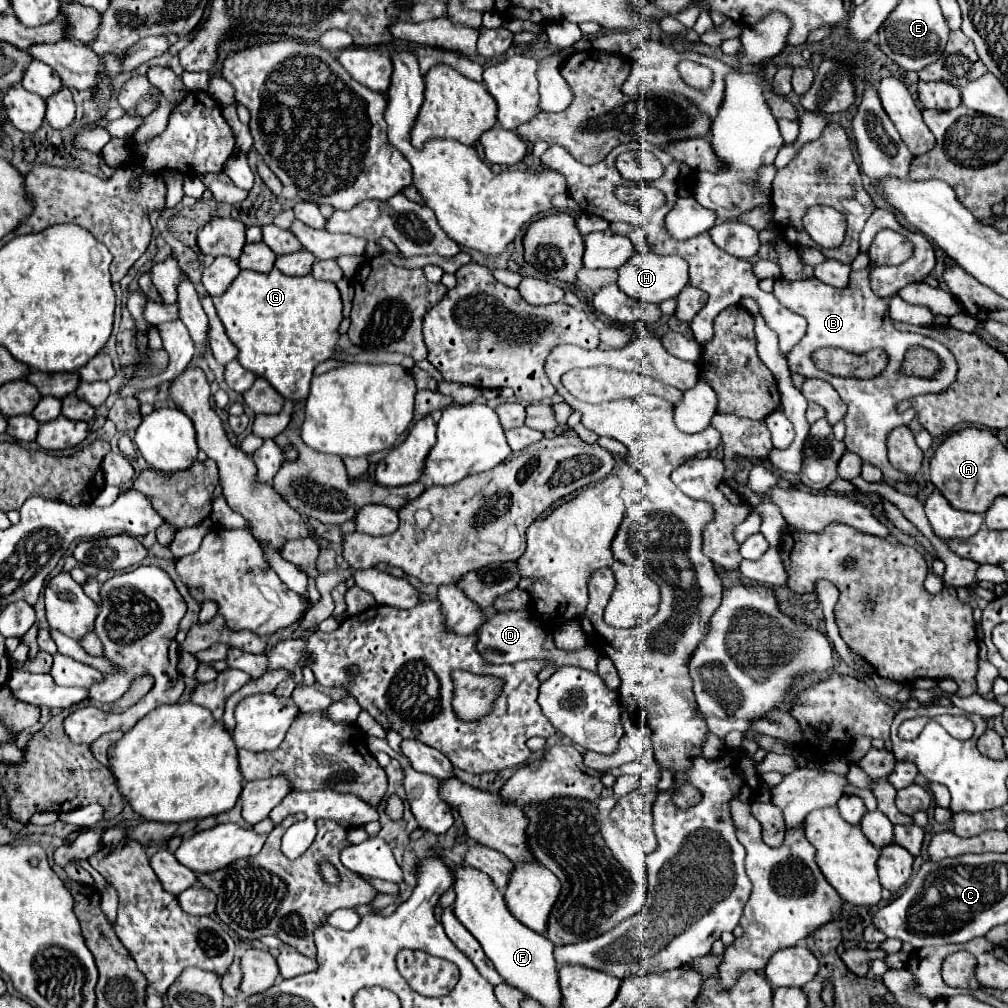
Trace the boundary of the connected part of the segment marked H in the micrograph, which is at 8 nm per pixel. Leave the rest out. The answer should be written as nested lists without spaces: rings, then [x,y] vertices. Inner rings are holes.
[[[635,253],[621,269],[617,269],[619,289],[643,303],[661,303],[673,299],[687,285],[687,263],[675,255],[655,255],[655,253]]]

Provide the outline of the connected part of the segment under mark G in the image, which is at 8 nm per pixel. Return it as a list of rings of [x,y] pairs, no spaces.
[[[273,269],[271,273],[257,273],[257,271],[241,271],[239,273],[239,277],[231,283],[231,287],[223,293],[223,295],[219,295],[219,297],[213,297],[213,303],[215,303],[215,309],[217,309],[217,315],[219,315],[219,319],[221,319],[221,323],[225,325],[225,331],[227,331],[227,337],[237,345],[237,349],[239,349],[239,355],[237,355],[237,361],[245,367],[245,369],[249,369],[249,371],[253,371],[253,373],[257,373],[259,377],[263,377],[263,379],[267,379],[285,399],[289,399],[289,401],[293,401],[293,403],[299,403],[299,401],[305,401],[307,399],[307,395],[309,395],[309,381],[311,381],[311,377],[313,377],[313,369],[315,369],[315,365],[319,365],[321,361],[327,361],[327,359],[331,359],[335,353],[337,353],[337,345],[339,345],[339,323],[341,323],[341,319],[343,319],[343,305],[341,305],[341,297],[339,297],[339,291],[337,291],[337,287],[335,287],[335,283],[329,283],[329,281],[317,281],[317,279],[313,279],[311,275],[303,275],[303,277],[287,277],[287,275],[283,275],[281,271],[277,271],[277,269]]]

